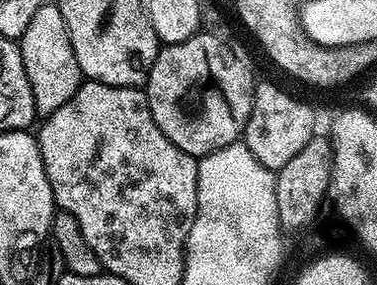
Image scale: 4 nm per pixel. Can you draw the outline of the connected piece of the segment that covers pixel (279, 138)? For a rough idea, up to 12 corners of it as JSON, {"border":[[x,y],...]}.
{"border":[[258,84],[242,138],[271,171],[289,165],[317,125],[275,85]]}

